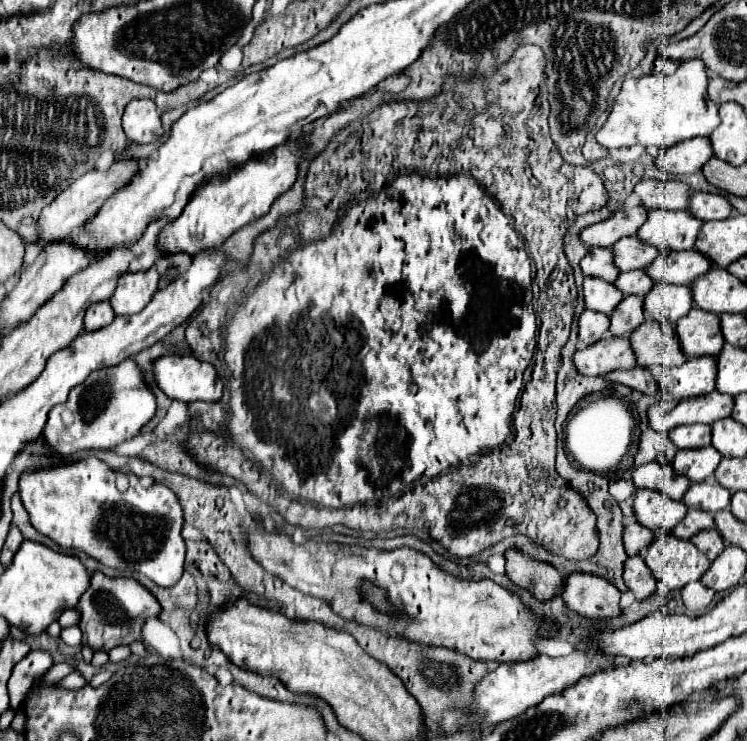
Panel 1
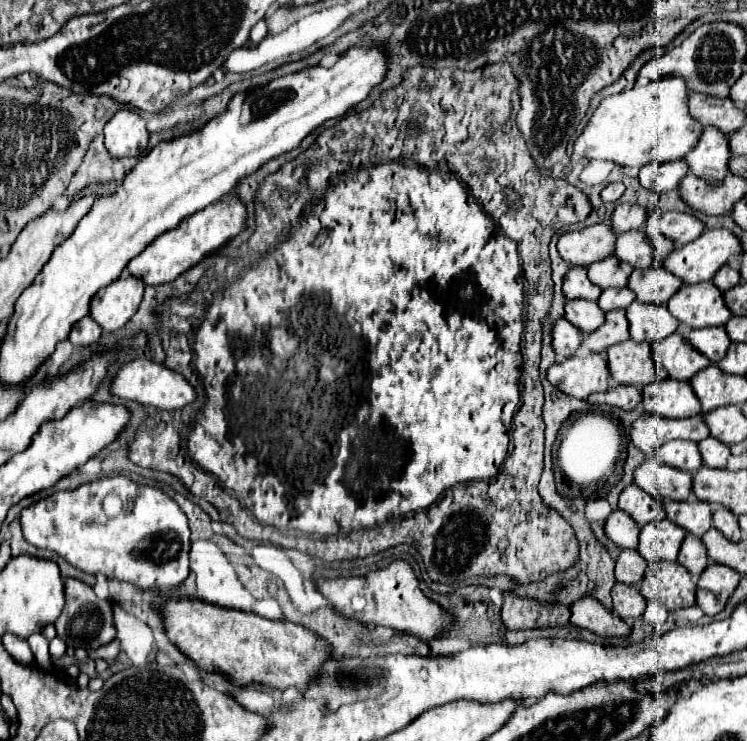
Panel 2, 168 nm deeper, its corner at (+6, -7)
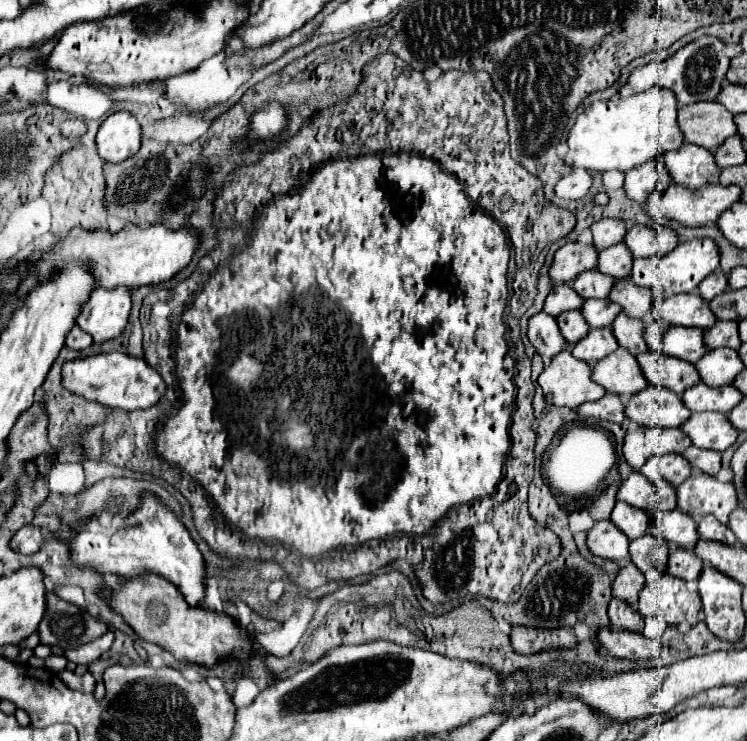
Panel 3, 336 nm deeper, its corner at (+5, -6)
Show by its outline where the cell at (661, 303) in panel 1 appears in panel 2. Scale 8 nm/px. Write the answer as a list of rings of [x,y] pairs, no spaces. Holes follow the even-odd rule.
[[[639,300],[631,302],[627,308],[629,332],[635,342],[655,342],[677,330],[677,320],[671,316],[663,304],[643,304]]]

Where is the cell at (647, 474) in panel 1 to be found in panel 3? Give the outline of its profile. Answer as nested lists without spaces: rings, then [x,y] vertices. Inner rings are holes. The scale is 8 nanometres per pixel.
[[[616,503],[614,511],[612,511],[612,523],[632,541],[638,539],[646,533],[648,529],[648,515],[642,509],[632,509],[630,505],[624,503]]]

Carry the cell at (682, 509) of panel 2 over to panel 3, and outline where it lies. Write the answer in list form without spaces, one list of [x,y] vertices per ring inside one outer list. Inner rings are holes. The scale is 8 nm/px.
[[[674,509],[674,511],[652,511],[648,533],[656,539],[674,543],[676,547],[682,547],[688,551],[694,549],[694,545],[698,541],[694,519],[686,513],[680,513],[678,509]]]

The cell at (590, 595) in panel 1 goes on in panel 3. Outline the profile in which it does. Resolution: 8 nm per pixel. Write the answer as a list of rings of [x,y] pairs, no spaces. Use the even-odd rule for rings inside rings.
[[[600,629],[598,633],[600,647],[608,649],[614,657],[630,659],[630,661],[646,661],[656,659],[660,655],[660,643],[656,639],[646,639],[640,633],[614,633],[612,629]]]

